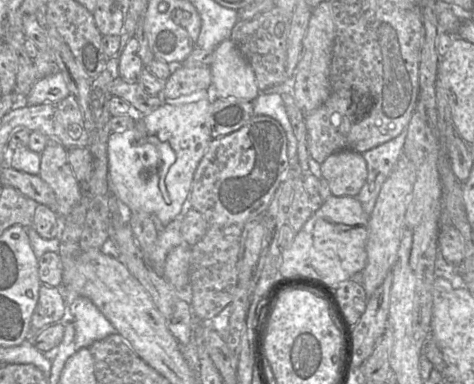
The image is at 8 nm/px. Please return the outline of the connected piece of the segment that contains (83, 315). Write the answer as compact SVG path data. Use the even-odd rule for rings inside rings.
M85 297L77 298L71 305L68 305L68 316L64 321L71 321L75 328L76 349L89 348L95 341L102 340L107 336L116 333L116 329L100 310Z

